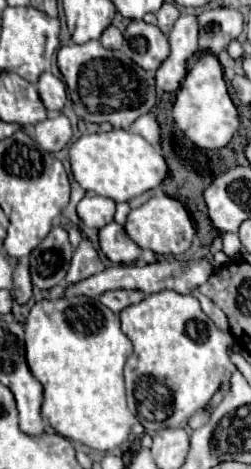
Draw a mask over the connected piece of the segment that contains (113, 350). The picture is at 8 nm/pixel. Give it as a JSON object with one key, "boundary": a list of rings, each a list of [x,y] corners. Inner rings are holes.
{"boundary":[[[63,297],[63,299],[43,299],[33,305],[25,321],[25,353],[31,373],[43,385],[43,407],[41,415],[49,425],[63,437],[79,441],[97,451],[113,451],[123,445],[129,437],[135,415],[127,409],[124,367],[131,355],[133,345],[121,331],[119,317],[105,307],[99,299],[91,297]]]}

